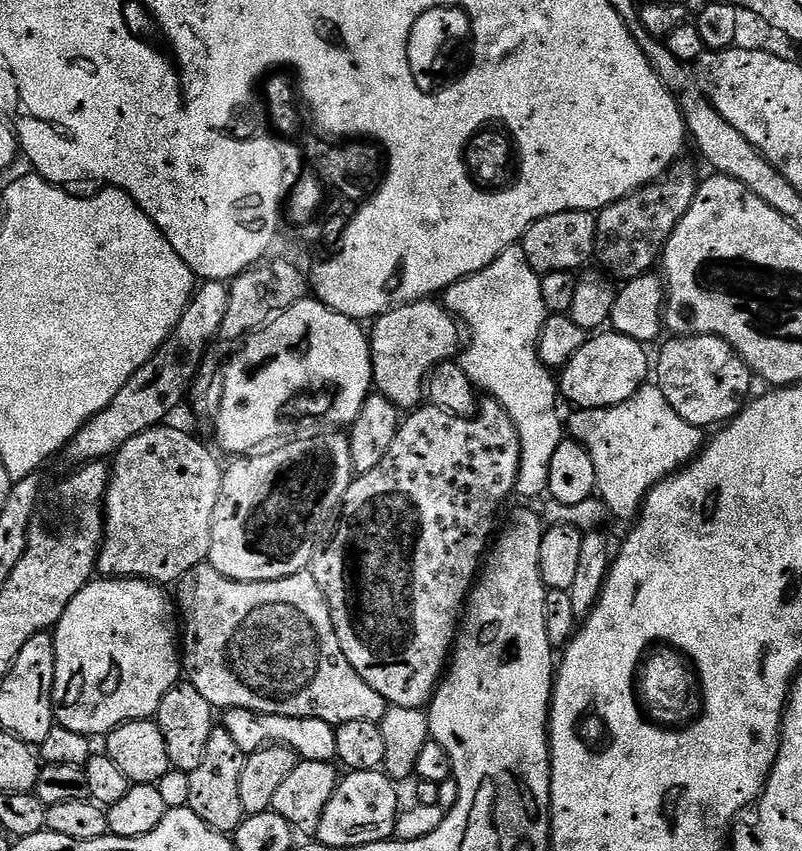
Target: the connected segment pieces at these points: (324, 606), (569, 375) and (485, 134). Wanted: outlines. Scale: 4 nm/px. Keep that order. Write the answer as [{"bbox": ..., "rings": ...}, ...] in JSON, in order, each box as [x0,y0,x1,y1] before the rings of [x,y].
[{"bbox":[176,562,384,726],"rings":[[[207,562],[196,564],[180,581],[176,584],[176,600],[180,603],[180,616],[184,619],[184,632],[182,628],[182,672],[186,675],[187,683],[196,687],[198,694],[206,698],[206,702],[211,704],[213,709],[231,710],[234,708],[245,707],[246,701],[243,700],[244,688],[249,688],[262,703],[265,704],[267,711],[274,716],[309,716],[324,720],[333,726],[345,724],[347,721],[370,720],[377,721],[382,714],[384,701],[380,695],[373,690],[370,685],[350,666],[346,654],[342,654],[342,646],[336,637],[334,622],[330,618],[328,604],[324,600],[322,590],[318,582],[312,577],[311,571],[292,572],[289,576],[280,576],[277,580],[264,580],[268,578],[253,578],[247,582],[243,580],[231,580],[228,576],[218,574],[212,565]]]},{"bbox":[558,330,650,409],"rings":[[[600,330],[592,336],[558,372],[558,392],[577,409],[607,408],[627,397],[645,383],[650,376],[645,345],[639,340],[615,330]]]},{"bbox":[460,116,524,196],"rings":[[[497,116],[488,120],[476,120],[472,128],[464,128],[464,140],[460,140],[460,168],[464,168],[464,180],[484,192],[484,196],[505,196],[524,180],[524,152],[520,152],[520,140],[512,132],[512,124]]]}]

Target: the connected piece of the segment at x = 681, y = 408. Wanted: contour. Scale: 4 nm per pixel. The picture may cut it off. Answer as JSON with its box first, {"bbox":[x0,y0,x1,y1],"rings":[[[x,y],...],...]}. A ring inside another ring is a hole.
{"bbox":[654,334,754,430],"rings":[[[684,334],[672,339],[676,340],[670,341],[660,352],[660,365],[657,368],[655,365],[654,368],[654,376],[657,376],[655,379],[658,381],[662,394],[670,402],[670,406],[674,406],[676,413],[688,424],[694,424],[698,429],[704,430],[707,424],[714,423],[724,415],[727,417],[728,408],[737,407],[736,395],[751,386],[752,380],[754,381],[754,373],[721,336]]]}

